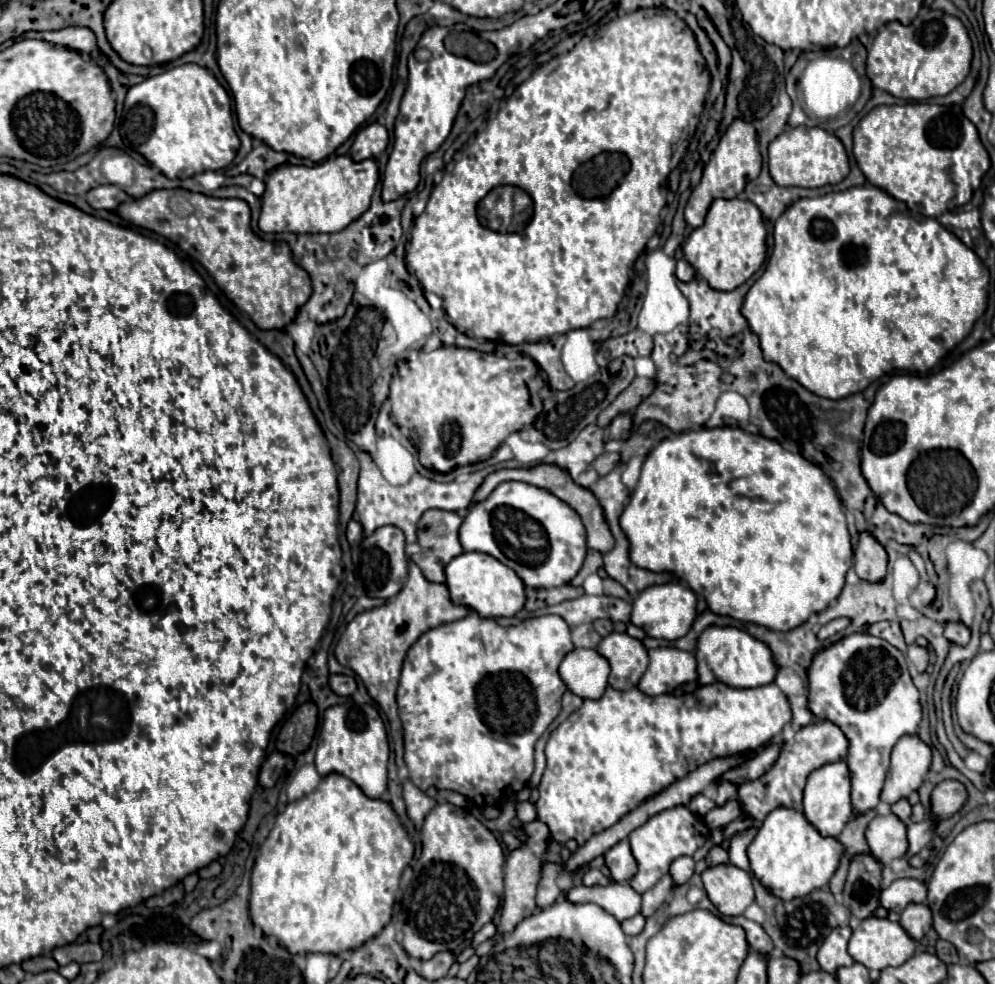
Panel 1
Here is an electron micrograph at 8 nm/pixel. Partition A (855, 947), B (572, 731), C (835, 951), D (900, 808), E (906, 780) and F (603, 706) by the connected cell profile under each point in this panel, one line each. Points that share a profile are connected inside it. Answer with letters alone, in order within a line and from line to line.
A
B F
C
D
E

